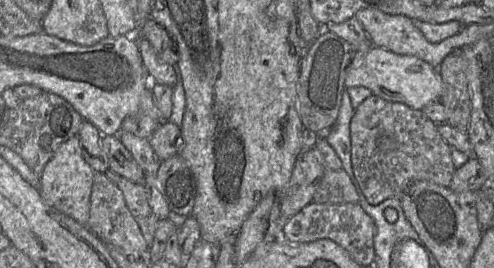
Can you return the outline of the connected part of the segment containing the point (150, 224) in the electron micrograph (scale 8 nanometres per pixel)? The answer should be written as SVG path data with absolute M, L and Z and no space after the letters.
M110 169L105 172L105 175L122 191L126 206L136 220L149 248L154 240L159 220L149 205L144 184L129 181Z

